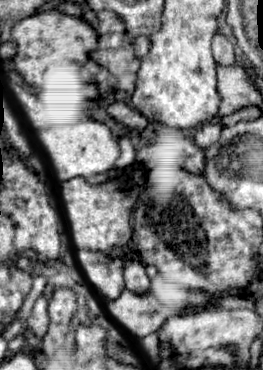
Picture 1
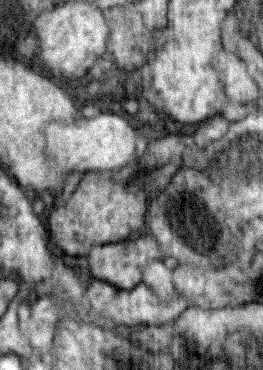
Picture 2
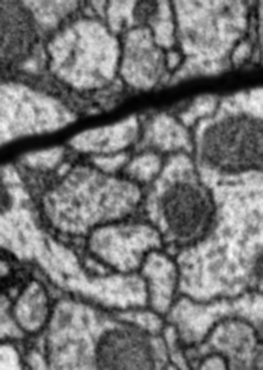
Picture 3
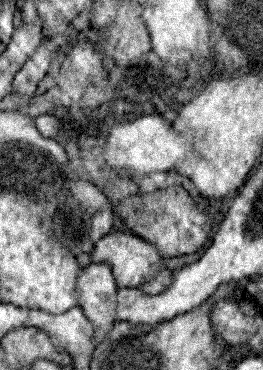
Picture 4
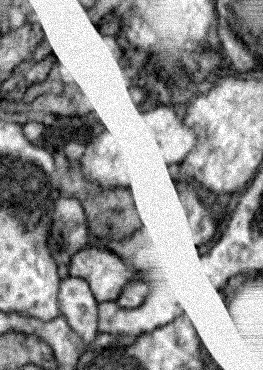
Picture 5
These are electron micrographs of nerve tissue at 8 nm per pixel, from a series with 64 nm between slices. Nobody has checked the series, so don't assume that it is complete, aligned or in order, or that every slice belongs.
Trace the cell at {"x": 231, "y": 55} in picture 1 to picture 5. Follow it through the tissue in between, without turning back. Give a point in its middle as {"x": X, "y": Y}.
{"x": 21, "y": 5}

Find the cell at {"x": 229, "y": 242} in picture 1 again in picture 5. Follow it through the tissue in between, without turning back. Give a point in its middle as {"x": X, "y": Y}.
{"x": 68, "y": 229}

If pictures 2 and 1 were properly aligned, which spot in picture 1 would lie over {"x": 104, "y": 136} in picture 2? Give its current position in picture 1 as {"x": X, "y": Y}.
{"x": 87, "y": 144}

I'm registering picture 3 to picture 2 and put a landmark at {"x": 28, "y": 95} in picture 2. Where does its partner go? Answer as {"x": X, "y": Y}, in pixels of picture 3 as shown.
{"x": 35, "y": 114}

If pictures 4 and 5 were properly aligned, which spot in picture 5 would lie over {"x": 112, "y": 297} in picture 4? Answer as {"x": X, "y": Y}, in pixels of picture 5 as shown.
{"x": 92, "y": 310}

